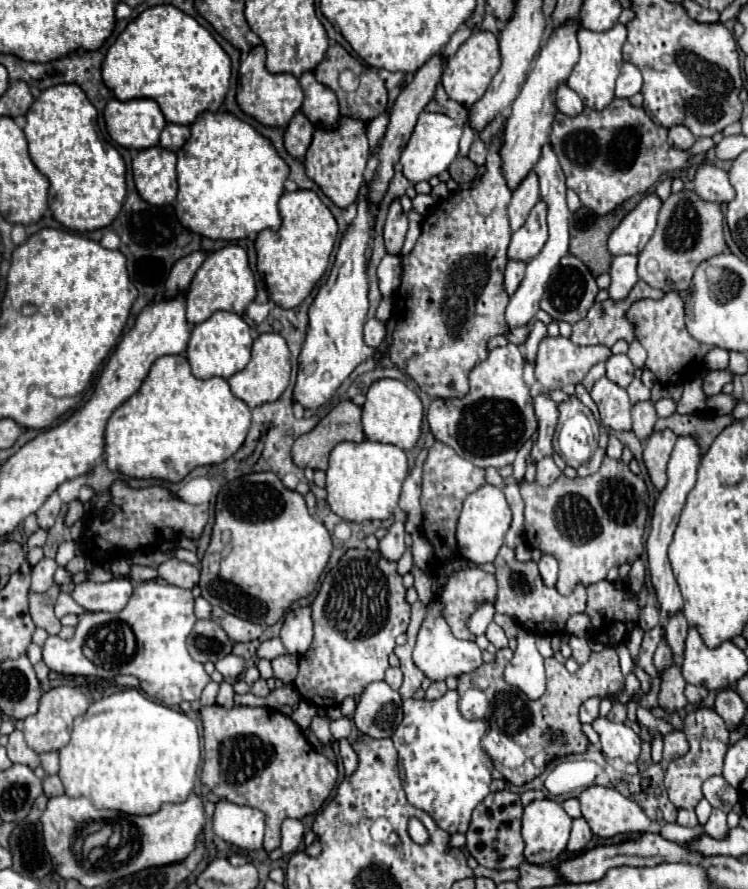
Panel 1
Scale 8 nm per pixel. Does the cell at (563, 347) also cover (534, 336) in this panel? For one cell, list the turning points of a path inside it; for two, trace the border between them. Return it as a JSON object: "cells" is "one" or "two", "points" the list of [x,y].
{"cells":"two","points":[[534,365],[536,363],[539,344],[548,335]]}

